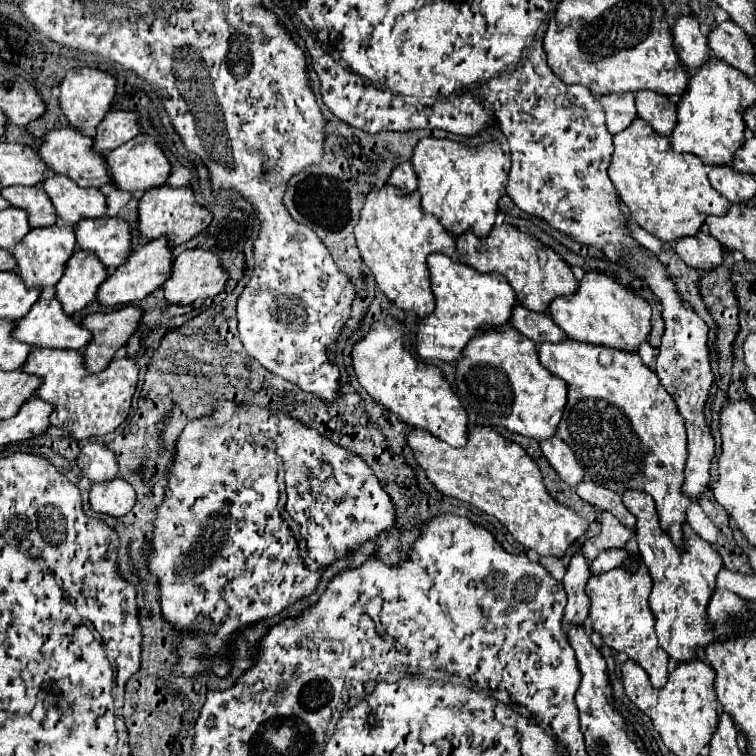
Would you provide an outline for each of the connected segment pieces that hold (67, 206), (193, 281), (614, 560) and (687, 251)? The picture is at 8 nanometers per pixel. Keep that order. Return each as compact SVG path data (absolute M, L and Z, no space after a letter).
M49 175L41 187L45 189L45 193L49 195L55 211L57 211L57 217L63 219L65 223L69 225L75 225L79 223L81 219L87 219L87 217L103 217L105 215L105 195L99 191L99 189L83 189L79 187L77 183L73 183L71 179L63 177L63 175Z
M193 249L193 251L183 251L181 255L177 255L171 267L171 277L163 283L161 289L169 305L191 305L197 299L215 297L217 293L223 291L225 283L227 283L227 271L221 267L219 259L209 251Z
M609 549L609 551L603 551L597 559L591 561L591 573L599 575L599 573L605 573L605 571L609 571L613 567L627 565L627 559L631 559L627 549Z
M705 231L679 239L675 251L689 267L695 269L709 271L723 261L723 245L717 239L711 239Z

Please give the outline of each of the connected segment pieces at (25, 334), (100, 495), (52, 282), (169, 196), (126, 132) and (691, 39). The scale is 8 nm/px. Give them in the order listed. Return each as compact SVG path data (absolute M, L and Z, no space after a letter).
M39 299L13 327L13 337L31 347L81 351L91 333L67 317L57 299Z
M121 477L111 479L111 483L95 483L91 487L89 503L97 513L121 517L135 505L135 489Z
M43 227L43 229L31 229L11 251L17 261L17 275L27 287L55 287L57 281L63 275L63 265L77 249L73 227Z
M153 187L151 191L145 191L139 199L139 219L137 219L137 229L143 241L153 241L157 237L167 237L169 249L175 249L179 245L183 245L185 241L193 239L195 235L199 235L209 223L211 223L211 213L201 207L195 197L193 191L189 187Z
M109 111L93 135L93 149L99 155L123 145L139 133L137 115L131 111Z
M681 15L671 31L673 31L673 47L679 59L689 69L695 69L709 59L707 37L701 35L699 21L693 15Z

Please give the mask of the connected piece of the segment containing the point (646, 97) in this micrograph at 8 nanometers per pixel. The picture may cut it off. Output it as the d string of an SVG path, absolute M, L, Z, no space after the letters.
M637 91L635 93L635 107L637 115L645 119L659 135L669 137L675 127L675 105L669 103L665 95L653 91Z

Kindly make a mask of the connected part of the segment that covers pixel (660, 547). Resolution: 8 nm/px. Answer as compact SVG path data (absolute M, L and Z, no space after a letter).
M623 491L621 497L623 505L637 517L635 537L639 543L639 553L653 579L653 591L649 601L651 611L657 619L655 629L659 645L675 661L695 659L695 647L705 647L715 639L707 623L705 609L711 599L711 593L715 591L715 577L723 567L721 555L705 539L701 539L687 523L683 523L683 549L675 547L671 537L661 531L651 495L643 491Z

